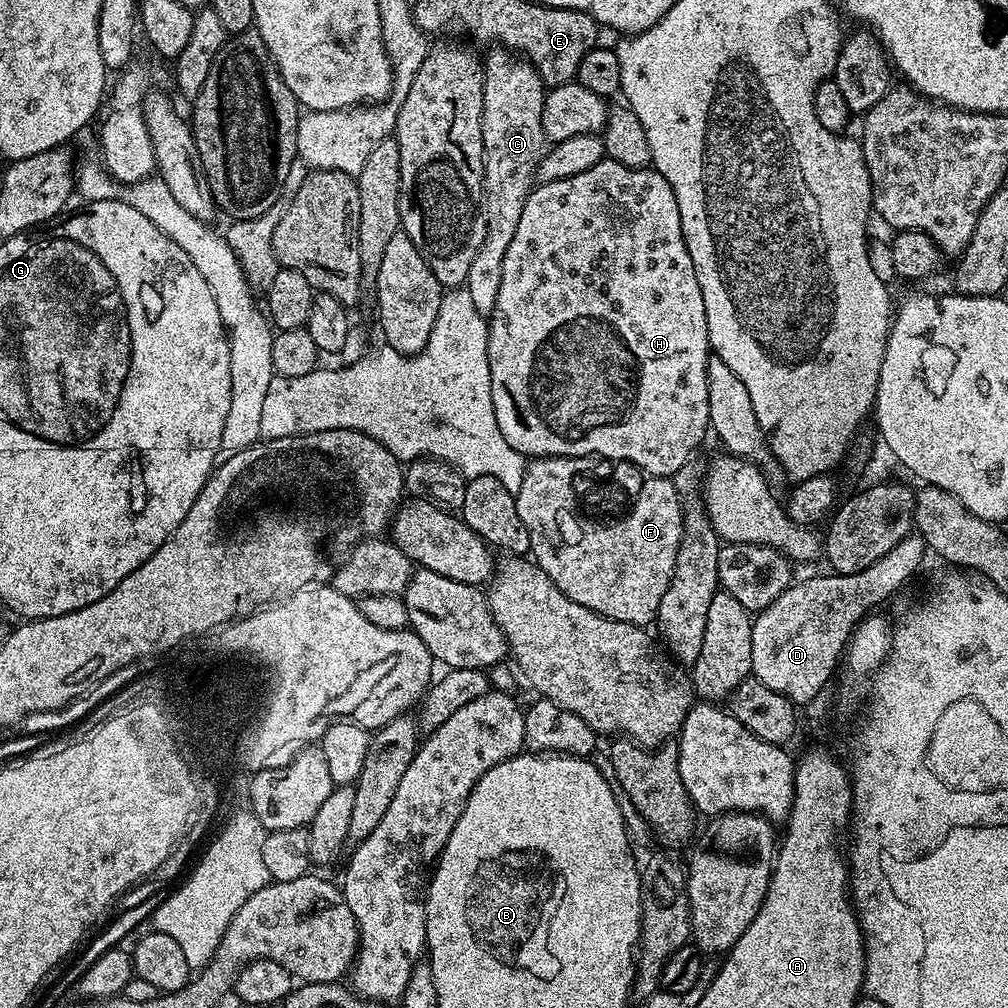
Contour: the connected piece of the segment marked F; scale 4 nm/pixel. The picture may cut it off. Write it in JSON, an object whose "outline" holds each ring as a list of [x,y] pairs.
{"outline":[[[555,458],[533,459],[524,469],[522,486],[514,495],[518,515],[530,534],[531,559],[552,579],[554,586],[558,586],[566,598],[578,602],[578,606],[586,606],[590,611],[618,622],[651,625],[659,610],[659,602],[670,586],[683,536],[681,497],[674,484],[669,477],[652,476],[652,484],[644,488],[644,496],[640,496],[640,504],[636,504],[636,512],[632,512],[632,520],[624,520],[624,524],[616,524],[616,528],[596,528],[596,524],[584,524],[584,520],[572,516],[568,476],[572,476],[572,468],[558,463]]]}

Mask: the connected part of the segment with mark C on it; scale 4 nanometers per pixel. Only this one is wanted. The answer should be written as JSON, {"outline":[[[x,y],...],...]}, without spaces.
{"outline":[[[496,46],[487,57],[483,57],[484,89],[482,90],[482,146],[484,147],[484,221],[486,222],[486,238],[482,242],[482,250],[478,250],[474,262],[470,262],[470,274],[466,286],[470,290],[470,298],[478,314],[491,317],[494,302],[498,302],[498,286],[502,283],[502,258],[506,258],[506,250],[514,238],[514,230],[518,226],[518,218],[522,218],[522,206],[534,187],[536,167],[544,157],[546,141],[542,130],[542,106],[546,95],[546,85],[540,78],[537,65],[521,58],[517,53]]]}

